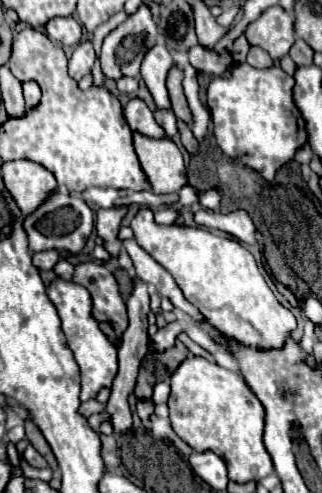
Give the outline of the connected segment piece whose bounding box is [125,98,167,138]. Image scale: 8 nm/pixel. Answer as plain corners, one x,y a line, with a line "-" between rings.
129,100
129,104
125,106
125,118
127,124
131,126
133,132
139,132
147,138
165,138
165,130
155,122
153,112
147,108
147,104
143,100

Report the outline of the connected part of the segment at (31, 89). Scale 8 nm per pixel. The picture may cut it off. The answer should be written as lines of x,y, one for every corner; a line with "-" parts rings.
29,80
29,82
21,82
21,86
23,86
23,98
25,98
27,108
29,110
35,108
39,104
39,100
41,100
41,88
39,88
39,84
35,84
33,80

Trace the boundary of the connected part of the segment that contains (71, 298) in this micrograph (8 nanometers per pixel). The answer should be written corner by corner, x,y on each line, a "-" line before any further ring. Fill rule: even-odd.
55,278
55,282
47,288
47,294
49,294
53,306
57,308
63,334
81,368
81,400
87,402
87,400
95,398
101,388
111,386
111,382
117,374
117,348
107,340
107,336
97,326
97,322
91,314
91,296
83,286

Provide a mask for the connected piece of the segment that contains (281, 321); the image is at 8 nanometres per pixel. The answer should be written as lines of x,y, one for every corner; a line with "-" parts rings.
141,208
137,216
131,222
131,228
135,232
137,244
147,250
179,284
181,292
185,294
187,302
191,302
205,318
205,324
209,330
221,332
221,336
227,336
225,340
237,342
239,346
247,348
259,348
259,350
271,350
271,348
283,348
291,332
297,328
297,320
271,292
267,286
263,274
257,268
257,262
253,254
243,248
237,240
217,236
205,228
177,228
177,226
159,226
153,220
153,212
149,208

